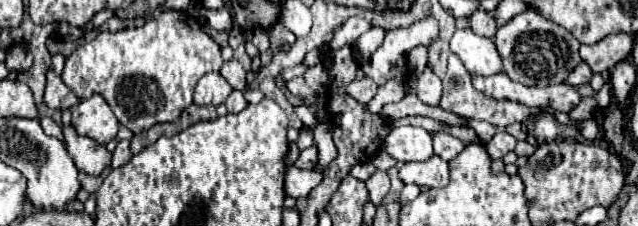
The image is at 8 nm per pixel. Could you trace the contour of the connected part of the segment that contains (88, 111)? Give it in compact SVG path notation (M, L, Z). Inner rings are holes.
M92 95L90 99L84 99L76 107L72 107L72 127L80 135L106 145L110 139L116 137L120 123L104 97Z

